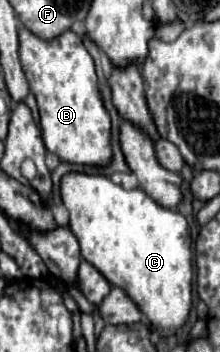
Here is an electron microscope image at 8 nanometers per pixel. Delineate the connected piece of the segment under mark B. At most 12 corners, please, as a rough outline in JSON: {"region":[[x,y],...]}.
{"region":[[21,25],[19,57],[47,151],[111,165],[93,59]]}

